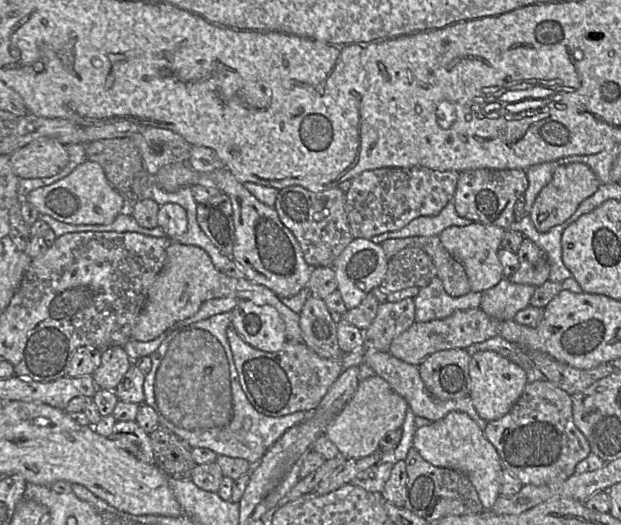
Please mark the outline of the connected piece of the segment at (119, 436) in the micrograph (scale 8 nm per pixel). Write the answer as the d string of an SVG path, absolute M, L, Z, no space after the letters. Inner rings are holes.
M117 421L108 438L138 460L148 464L154 463L149 434L136 421Z

